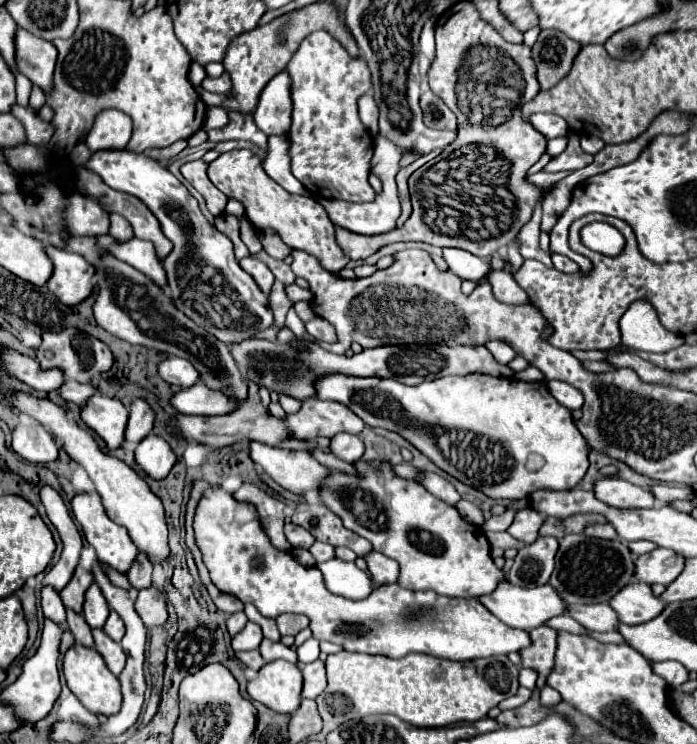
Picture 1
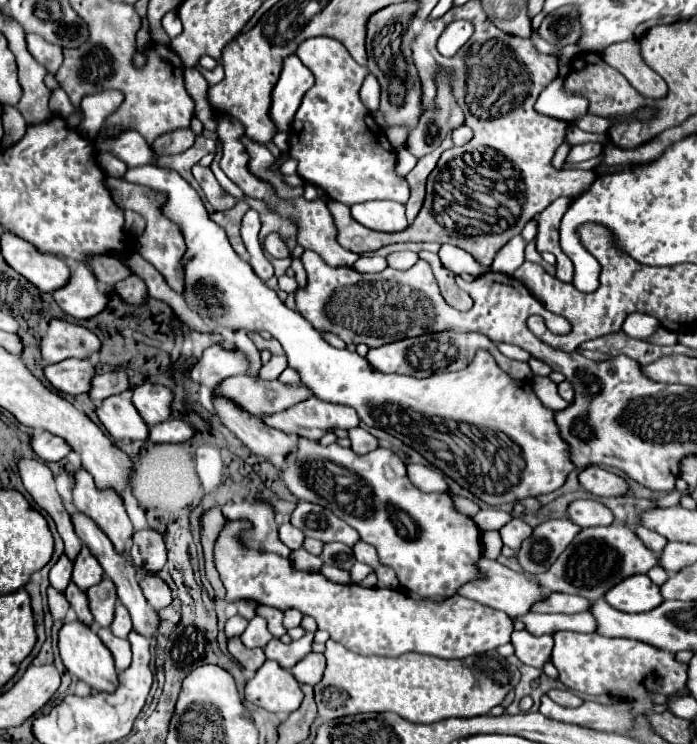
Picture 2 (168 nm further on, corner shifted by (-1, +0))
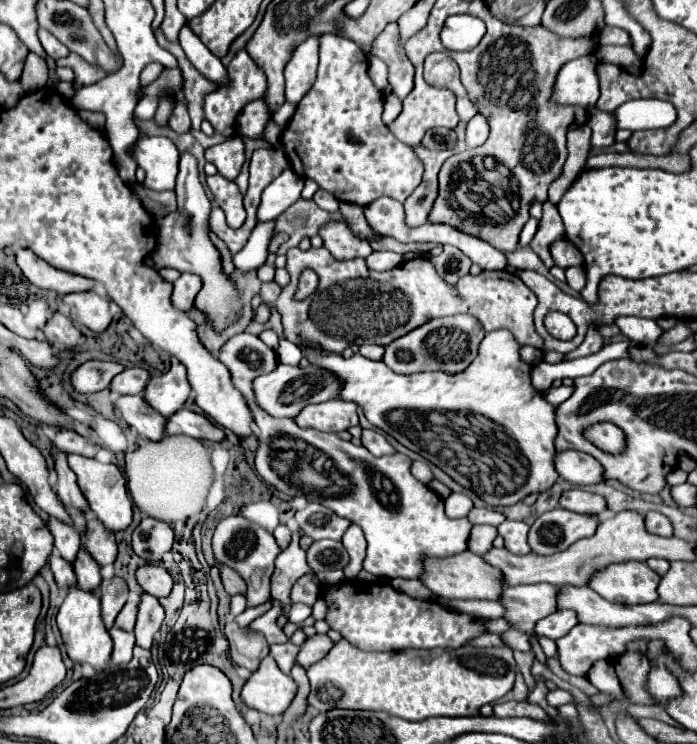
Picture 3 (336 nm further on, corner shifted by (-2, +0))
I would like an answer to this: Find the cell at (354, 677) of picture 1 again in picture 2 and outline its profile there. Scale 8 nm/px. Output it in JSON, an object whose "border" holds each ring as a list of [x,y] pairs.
{"border":[[[335,641],[325,643],[327,651],[327,669],[323,679],[315,685],[315,703],[319,709],[319,717],[331,721],[343,715],[357,715],[357,713],[379,713],[379,711],[393,711],[411,723],[437,723],[449,717],[477,717],[487,715],[495,705],[501,705],[505,695],[513,691],[519,683],[519,669],[501,657],[497,651],[489,651],[485,655],[465,657],[465,659],[441,659],[433,655],[419,655],[407,653],[401,657],[363,657],[355,655],[343,645]]]}

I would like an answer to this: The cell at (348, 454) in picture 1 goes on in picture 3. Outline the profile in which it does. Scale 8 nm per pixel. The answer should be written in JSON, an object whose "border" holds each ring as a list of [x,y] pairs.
{"border":[[[364,429],[364,433],[362,433],[362,443],[364,443],[364,447],[366,447],[370,453],[374,453],[376,457],[396,453],[396,449],[388,443],[388,439],[386,439],[382,433],[372,431],[372,429]]]}

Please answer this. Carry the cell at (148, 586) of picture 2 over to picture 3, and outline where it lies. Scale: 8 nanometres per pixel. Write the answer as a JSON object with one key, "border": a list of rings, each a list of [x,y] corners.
{"border":[[[152,563],[136,569],[136,581],[148,595],[152,595],[156,599],[170,595],[170,589],[172,589],[172,583],[174,583],[170,573],[164,567],[152,565]]]}

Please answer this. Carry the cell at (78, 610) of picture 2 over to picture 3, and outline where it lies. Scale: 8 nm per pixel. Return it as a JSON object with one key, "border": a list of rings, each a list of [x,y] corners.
{"border":[[[80,545],[80,553],[76,555],[74,571],[76,571],[76,577],[78,577],[80,589],[88,589],[88,591],[98,589],[100,565],[96,565],[96,561],[92,561],[92,557],[88,557],[88,553],[84,553],[84,545]]]}

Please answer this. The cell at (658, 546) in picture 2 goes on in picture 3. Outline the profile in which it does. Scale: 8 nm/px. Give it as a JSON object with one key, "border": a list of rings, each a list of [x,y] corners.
{"border":[[[648,511],[646,513],[646,529],[650,533],[656,533],[656,535],[662,535],[662,537],[670,537],[674,531],[672,531],[672,523],[666,515],[658,513],[658,511]]]}

